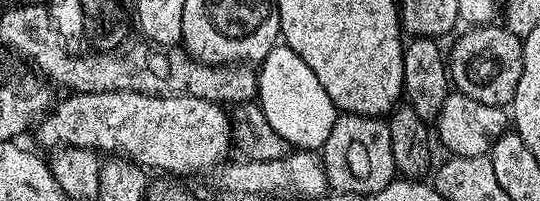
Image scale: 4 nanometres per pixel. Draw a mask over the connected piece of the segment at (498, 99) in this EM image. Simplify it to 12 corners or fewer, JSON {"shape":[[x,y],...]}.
{"shape":[[475,25],[449,47],[449,79],[506,108],[521,81],[523,39]]}

